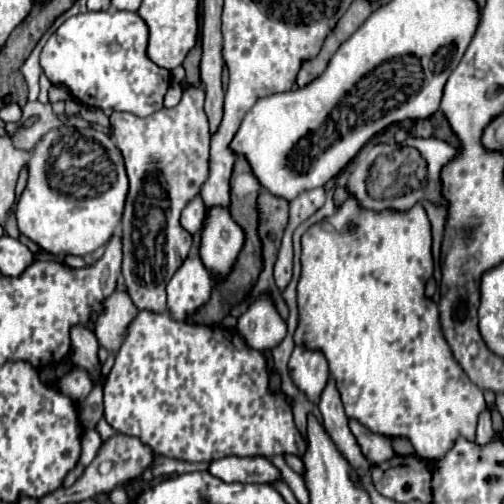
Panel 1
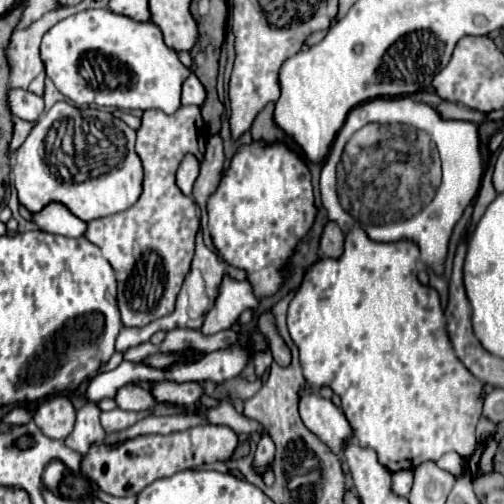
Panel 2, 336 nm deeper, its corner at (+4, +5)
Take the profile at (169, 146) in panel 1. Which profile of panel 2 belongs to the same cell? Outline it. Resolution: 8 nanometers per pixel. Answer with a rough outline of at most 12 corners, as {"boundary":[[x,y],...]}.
{"boundary":[[199,107],[145,111],[133,207],[85,237],[117,275],[123,327],[173,313],[199,231],[177,189],[203,159]]}

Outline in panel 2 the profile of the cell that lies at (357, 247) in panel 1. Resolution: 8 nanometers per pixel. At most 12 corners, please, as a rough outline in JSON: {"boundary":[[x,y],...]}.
{"boundary":[[363,229],[287,311],[389,471],[475,451],[457,359],[419,247]]}

